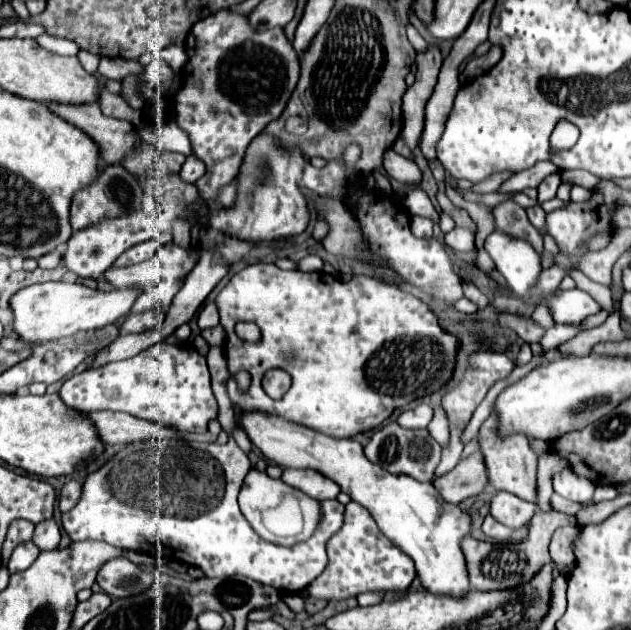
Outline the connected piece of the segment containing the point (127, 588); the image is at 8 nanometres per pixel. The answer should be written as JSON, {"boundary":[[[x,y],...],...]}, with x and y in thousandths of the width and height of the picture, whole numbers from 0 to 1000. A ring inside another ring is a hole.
{"boundary":[[[190,884],[190,887],[171,890],[158,903],[152,922],[171,944],[206,948],[206,944],[228,941],[235,932],[244,929],[247,919],[241,916],[241,910],[228,906],[228,900],[216,900],[203,887]],[[209,916],[212,916],[212,922],[209,922]]]}

